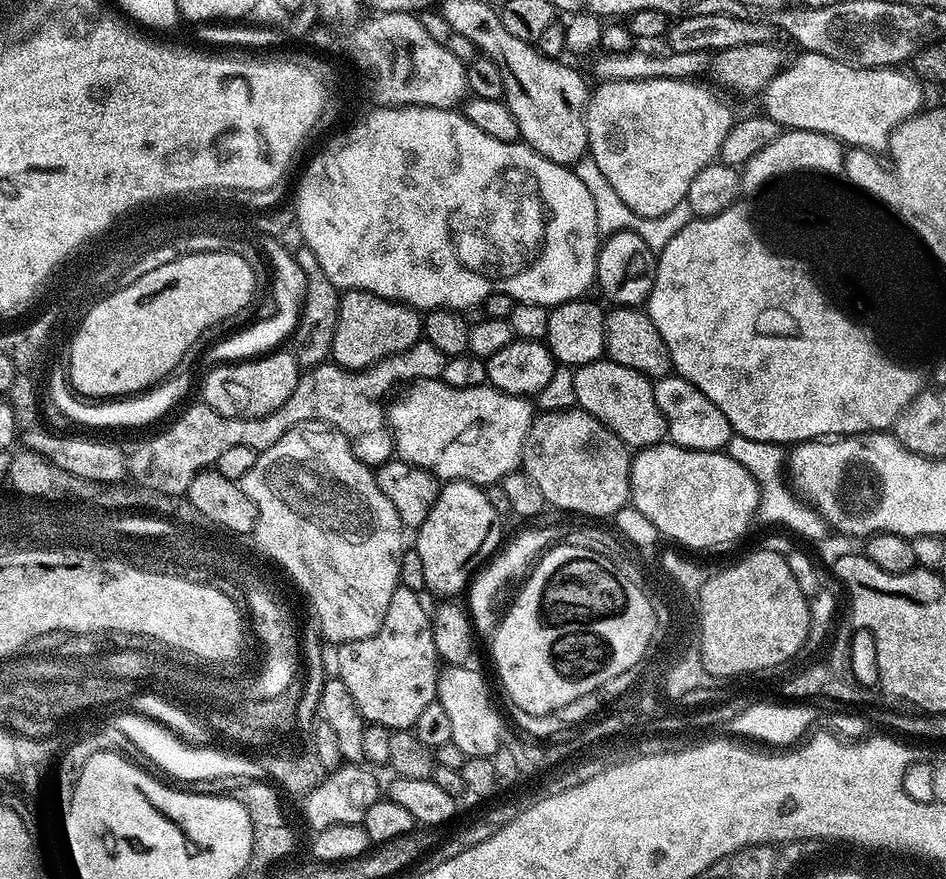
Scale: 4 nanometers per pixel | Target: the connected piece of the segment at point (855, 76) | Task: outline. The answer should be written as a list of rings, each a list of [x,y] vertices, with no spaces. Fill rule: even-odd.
[[[801,51],[796,61],[781,68],[776,77],[764,88],[762,99],[764,99],[763,111],[774,122],[780,124],[781,129],[810,130],[821,132],[827,136],[833,136],[839,140],[841,145],[857,144],[858,147],[872,147],[883,145],[892,129],[908,120],[921,109],[923,85],[913,76],[906,75],[901,69],[893,67],[884,68],[855,68],[846,66],[834,58],[826,58],[826,54],[817,52]]]

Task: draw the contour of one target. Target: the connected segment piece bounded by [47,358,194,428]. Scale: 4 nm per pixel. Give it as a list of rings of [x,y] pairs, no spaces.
[[[60,358],[50,368],[48,376],[48,394],[53,398],[58,409],[64,412],[71,423],[78,423],[88,428],[140,428],[146,426],[168,413],[184,397],[194,380],[193,373],[175,378],[166,378],[142,393],[130,397],[114,398],[111,400],[85,400],[72,388],[68,378],[68,363]]]

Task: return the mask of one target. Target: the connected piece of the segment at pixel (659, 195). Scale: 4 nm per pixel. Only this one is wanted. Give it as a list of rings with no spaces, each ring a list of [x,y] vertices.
[[[662,78],[661,80],[635,80],[634,82],[600,82],[591,89],[584,119],[590,158],[594,162],[598,162],[598,170],[602,170],[602,174],[606,174],[606,182],[610,182],[610,186],[614,186],[614,194],[618,194],[618,198],[622,198],[622,202],[626,202],[626,206],[630,206],[630,210],[634,210],[634,214],[657,220],[659,216],[664,216],[670,210],[674,210],[674,206],[678,206],[678,202],[688,199],[690,182],[694,182],[694,174],[698,174],[698,170],[702,170],[719,157],[722,138],[726,138],[726,134],[734,122],[734,115],[732,116],[732,108],[726,101],[719,100],[706,85],[700,83],[704,82],[697,82],[695,79]]]

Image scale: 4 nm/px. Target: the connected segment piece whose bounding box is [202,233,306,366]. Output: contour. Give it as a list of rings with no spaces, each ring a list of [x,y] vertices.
[[[273,233],[265,234],[260,240],[261,253],[271,268],[270,294],[272,302],[274,298],[276,312],[262,320],[257,319],[211,344],[202,357],[204,364],[215,366],[219,363],[239,362],[266,354],[279,347],[281,345],[279,343],[295,331],[299,320],[299,305],[303,301],[303,292],[306,288],[306,276],[300,274],[301,267],[298,266],[295,255],[290,250],[288,252],[276,237],[277,235]]]

